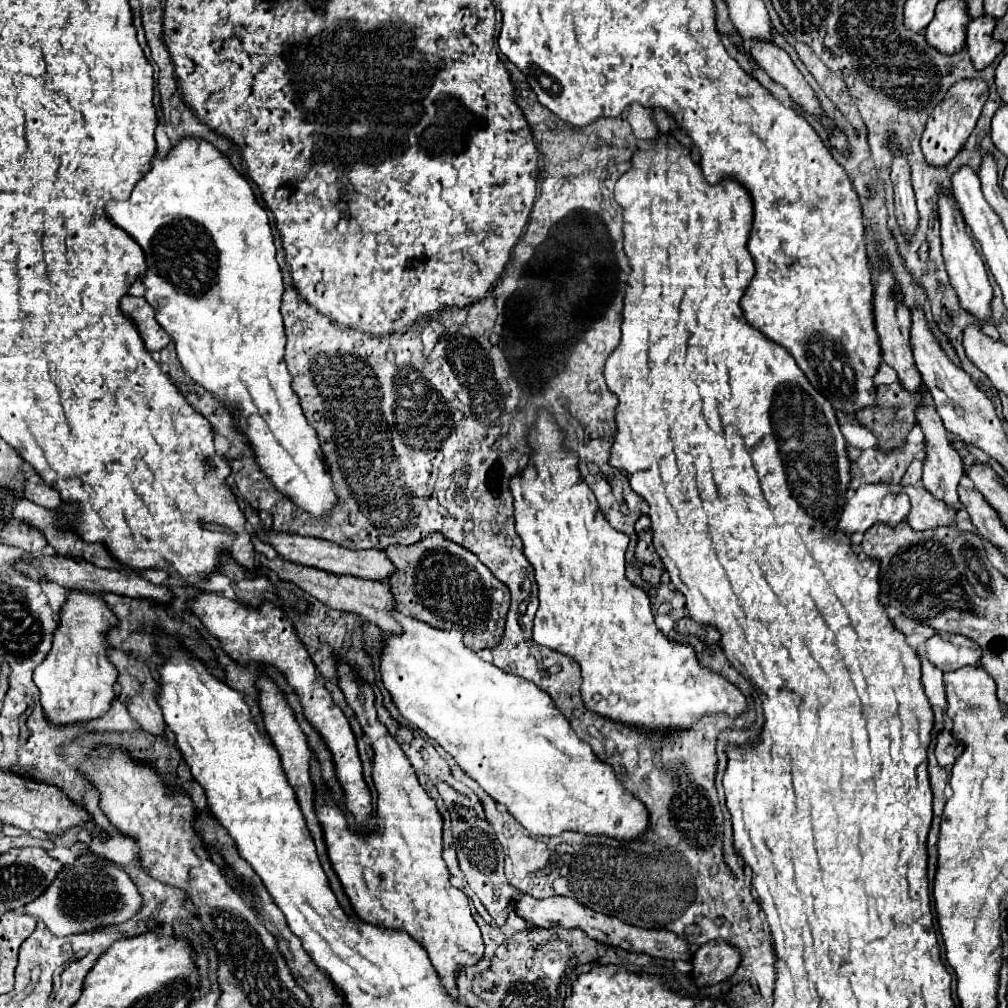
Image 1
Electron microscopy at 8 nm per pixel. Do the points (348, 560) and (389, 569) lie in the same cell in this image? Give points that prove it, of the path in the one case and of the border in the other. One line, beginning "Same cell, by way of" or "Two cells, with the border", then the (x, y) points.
Same cell, by way of (369, 566)

